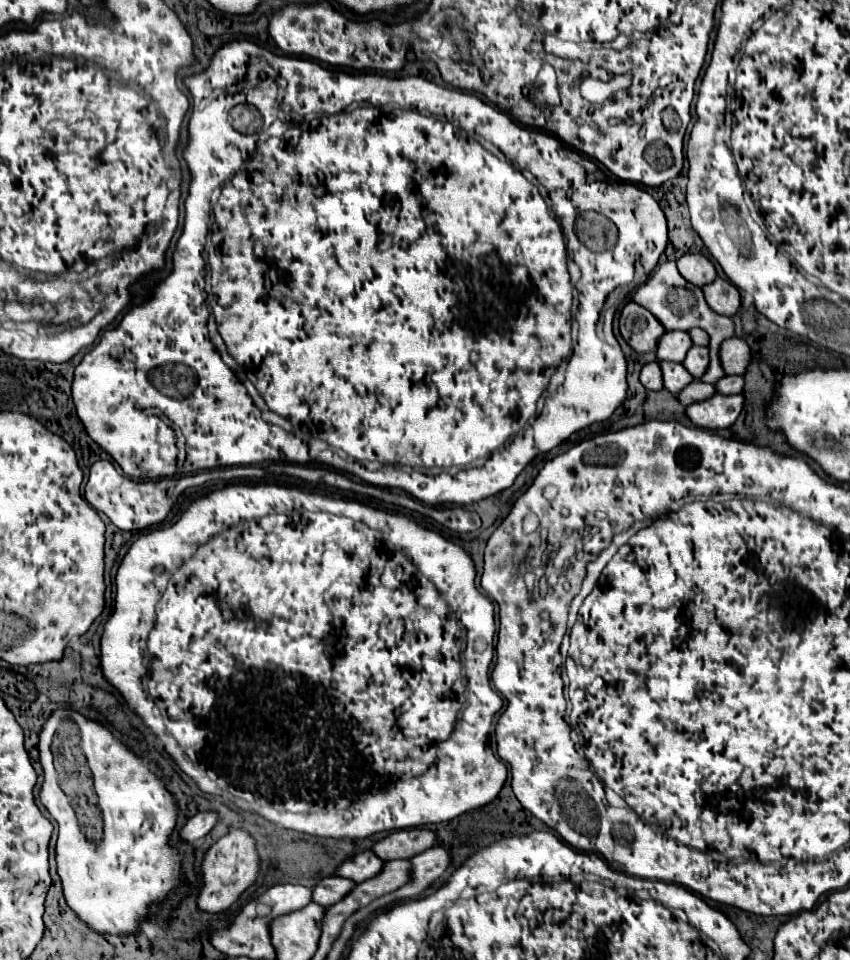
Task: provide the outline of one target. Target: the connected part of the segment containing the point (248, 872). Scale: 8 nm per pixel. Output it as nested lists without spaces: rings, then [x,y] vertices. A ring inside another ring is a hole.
[[[244,828],[230,830],[226,836],[214,842],[204,856],[204,862],[202,862],[204,888],[200,892],[198,906],[212,914],[226,912],[242,896],[242,892],[256,882],[258,874],[260,874],[260,856],[256,850],[254,836]]]

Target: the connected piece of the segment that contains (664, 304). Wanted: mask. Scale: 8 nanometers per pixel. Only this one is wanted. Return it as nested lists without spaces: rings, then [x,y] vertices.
[[[662,262],[656,270],[654,276],[650,276],[650,280],[640,286],[632,298],[634,302],[640,302],[640,306],[644,306],[646,310],[650,310],[662,324],[666,330],[690,330],[690,328],[702,328],[710,334],[710,342],[712,342],[712,350],[710,350],[710,368],[708,372],[704,374],[704,382],[718,382],[720,378],[724,378],[724,368],[722,368],[722,362],[720,362],[720,344],[726,340],[726,338],[732,338],[734,336],[734,322],[732,318],[728,316],[720,316],[716,314],[706,298],[704,298],[704,292],[700,286],[694,286],[690,284],[688,280],[684,280],[684,276],[678,272],[676,268],[676,262]]]

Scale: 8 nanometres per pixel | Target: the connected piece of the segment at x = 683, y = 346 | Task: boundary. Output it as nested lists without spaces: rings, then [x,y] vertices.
[[[666,332],[666,336],[660,338],[656,356],[658,360],[668,360],[668,362],[682,362],[692,348],[692,338],[688,332]]]

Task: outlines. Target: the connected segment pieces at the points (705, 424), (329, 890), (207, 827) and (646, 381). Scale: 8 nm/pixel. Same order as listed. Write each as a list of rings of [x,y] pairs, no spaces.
[[[714,394],[708,400],[690,404],[686,408],[686,414],[696,426],[716,430],[716,428],[730,428],[738,420],[742,406],[744,406],[744,396]]]
[[[342,876],[324,878],[314,888],[314,902],[324,904],[324,906],[338,904],[344,896],[348,896],[348,892],[352,892],[352,888],[356,888],[356,882],[348,878],[342,878]]]
[[[198,812],[196,816],[192,816],[186,826],[182,828],[180,836],[186,840],[186,842],[196,842],[200,838],[204,838],[220,820],[220,814],[218,812]]]
[[[650,362],[642,368],[642,374],[640,374],[640,382],[648,388],[648,390],[662,390],[664,388],[664,380],[662,380],[662,368],[656,362]]]

